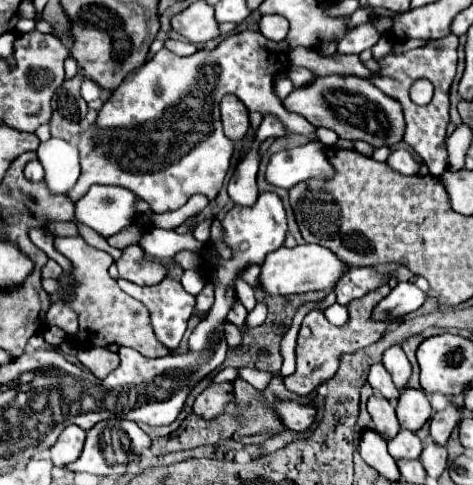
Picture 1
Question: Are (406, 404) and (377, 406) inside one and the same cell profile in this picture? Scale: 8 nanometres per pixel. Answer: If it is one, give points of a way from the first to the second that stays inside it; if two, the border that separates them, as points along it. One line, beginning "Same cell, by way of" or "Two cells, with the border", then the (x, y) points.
Two cells, with the border (394, 402), (396, 416), (402, 428)

